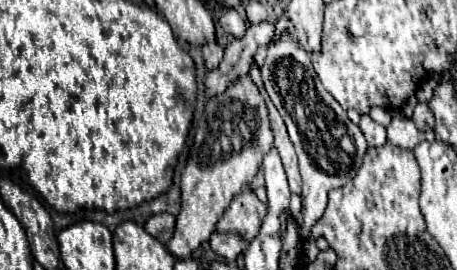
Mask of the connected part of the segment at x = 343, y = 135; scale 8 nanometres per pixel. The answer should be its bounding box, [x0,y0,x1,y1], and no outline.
[260,33,368,239]

